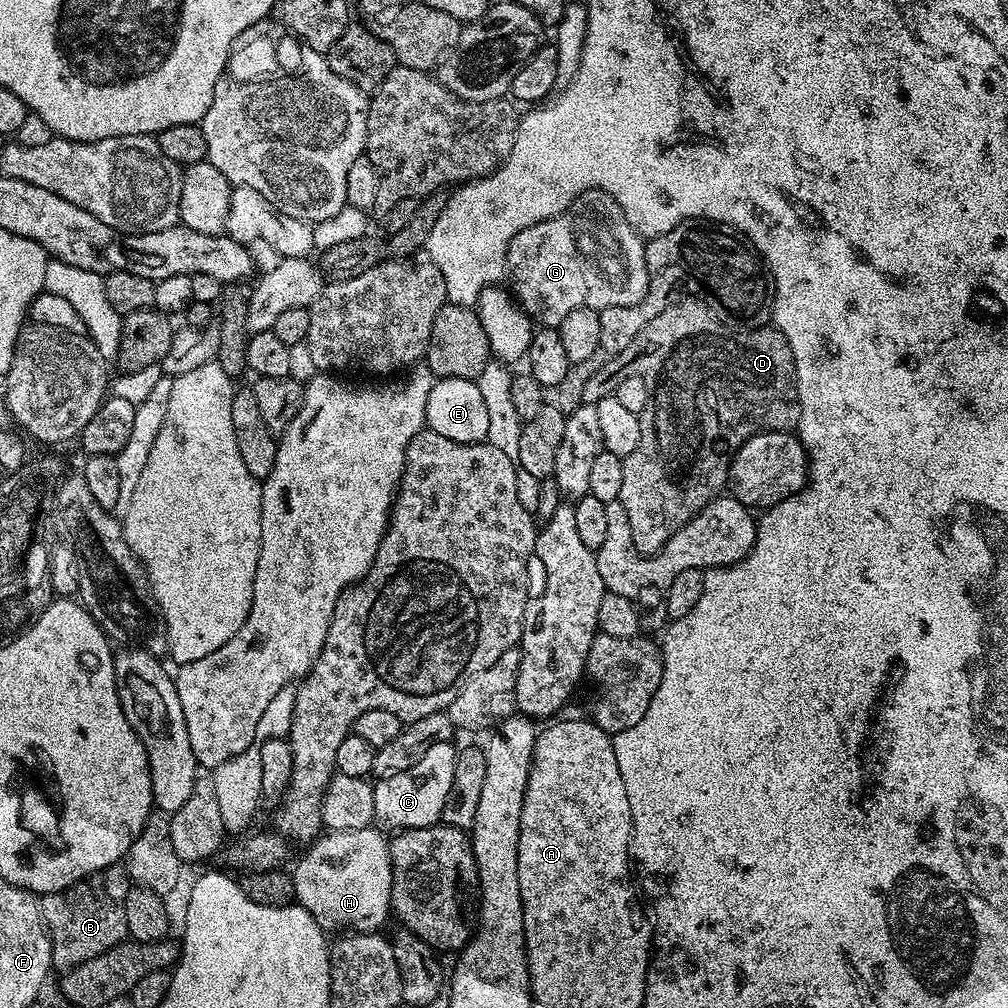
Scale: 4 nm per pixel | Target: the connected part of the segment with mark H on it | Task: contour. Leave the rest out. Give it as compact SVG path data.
M363 828L360 831L329 831L309 845L307 852L292 869L291 878L295 886L295 901L300 903L318 922L320 928L331 932L344 928L348 932L377 932L387 916L391 915L393 872L389 860L389 841L379 829Z

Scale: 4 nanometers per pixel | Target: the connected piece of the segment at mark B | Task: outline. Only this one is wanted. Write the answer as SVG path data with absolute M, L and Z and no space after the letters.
M118 863L89 876L87 880L79 880L63 888L61 892L49 892L43 897L44 925L48 928L52 947L53 969L76 968L125 940L128 927L124 900L128 896L129 887L127 867Z

